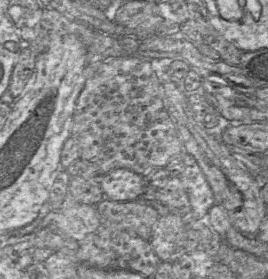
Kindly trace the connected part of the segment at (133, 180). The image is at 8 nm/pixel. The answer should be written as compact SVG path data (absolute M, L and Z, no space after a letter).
M116 168L104 174L100 183L104 197L115 202L139 199L143 187L143 175L126 168Z

